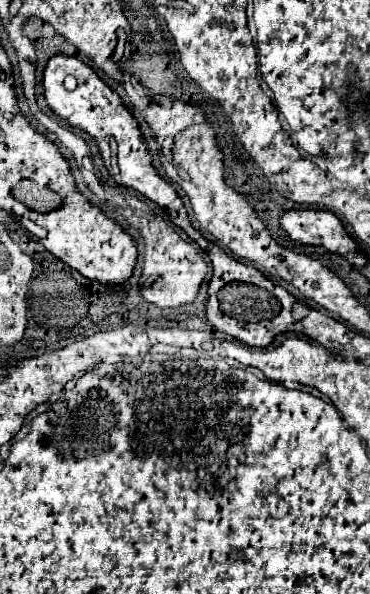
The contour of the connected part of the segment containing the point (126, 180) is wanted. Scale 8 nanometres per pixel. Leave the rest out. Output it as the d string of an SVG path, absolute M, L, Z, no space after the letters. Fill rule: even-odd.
M69 55L51 57L43 69L43 89L45 89L45 101L55 115L63 117L69 125L83 129L93 137L95 145L101 151L101 159L117 185L137 189L141 195L145 195L159 207L167 207L167 209L183 207L175 189L163 177L159 177L159 173L151 165L151 155L141 139L137 121L125 109L119 95L113 89L109 89L87 63ZM65 75L73 75L77 79L77 87L73 91L65 89L63 85Z

